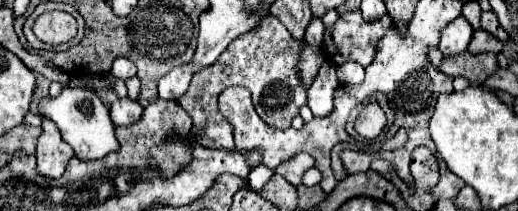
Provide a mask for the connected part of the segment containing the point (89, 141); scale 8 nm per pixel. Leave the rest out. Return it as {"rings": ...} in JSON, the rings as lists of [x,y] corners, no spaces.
{"rings":[[[65,85],[59,97],[55,97],[55,99],[51,99],[51,97],[41,99],[39,115],[57,123],[63,141],[67,145],[71,145],[75,157],[81,159],[81,161],[103,159],[111,151],[119,149],[119,141],[115,137],[115,125],[111,121],[109,109],[105,107],[105,103],[99,99],[99,95],[95,91],[71,89],[69,85]]]}

